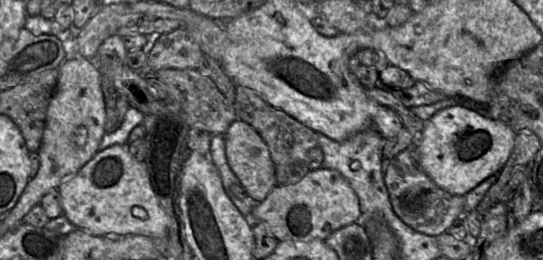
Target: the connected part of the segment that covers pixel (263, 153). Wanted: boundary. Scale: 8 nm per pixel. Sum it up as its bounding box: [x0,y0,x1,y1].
[224,120,276,202]

